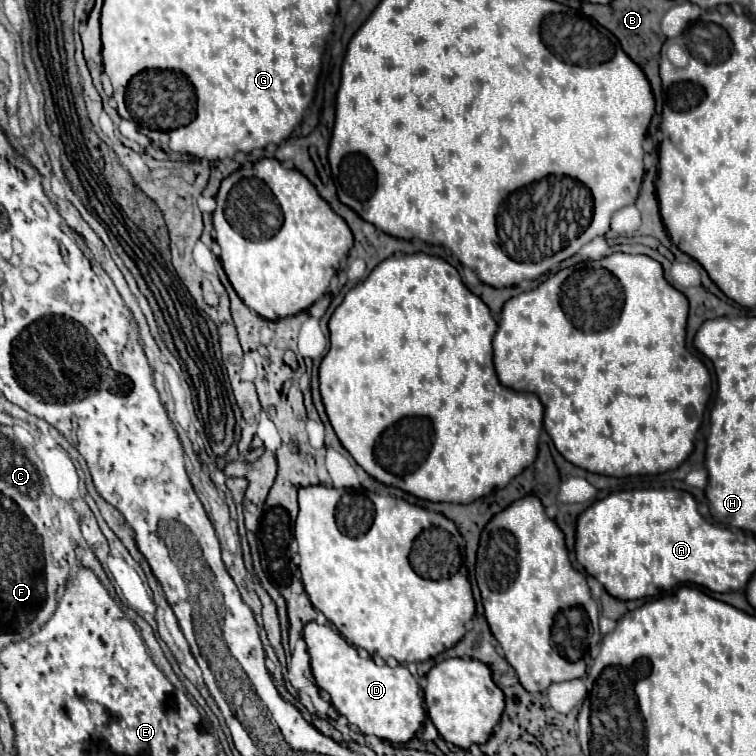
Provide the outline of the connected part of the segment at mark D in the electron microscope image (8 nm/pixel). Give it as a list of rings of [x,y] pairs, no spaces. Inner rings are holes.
[[[308,622],[304,626],[302,638],[310,654],[310,666],[318,688],[330,694],[332,706],[338,710],[338,714],[346,716],[350,726],[356,726],[362,734],[372,734],[392,744],[406,744],[416,734],[416,730],[422,726],[426,718],[426,710],[422,698],[418,696],[418,684],[412,678],[412,674],[406,670],[406,666],[398,664],[396,668],[390,668],[388,664],[376,664],[372,658],[360,658],[356,648],[350,646],[332,626],[320,626],[316,622]]]

